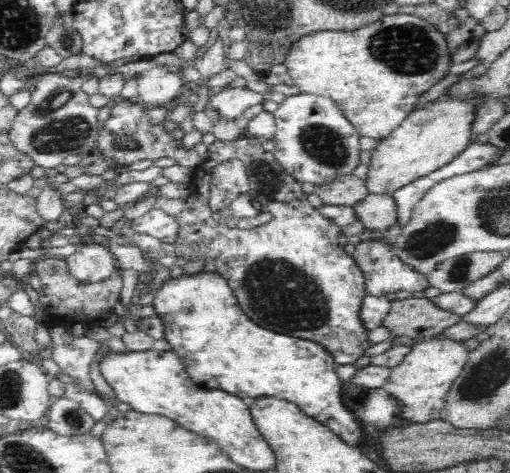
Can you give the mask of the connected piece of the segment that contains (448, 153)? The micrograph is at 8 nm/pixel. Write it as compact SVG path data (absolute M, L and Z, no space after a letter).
M451 88L438 98L424 102L414 108L404 121L384 140L378 141L371 151L368 178L366 179L371 194L393 193L412 180L428 176L446 164L450 164L473 141L472 130L477 120L477 113L484 98L481 92L453 94Z

